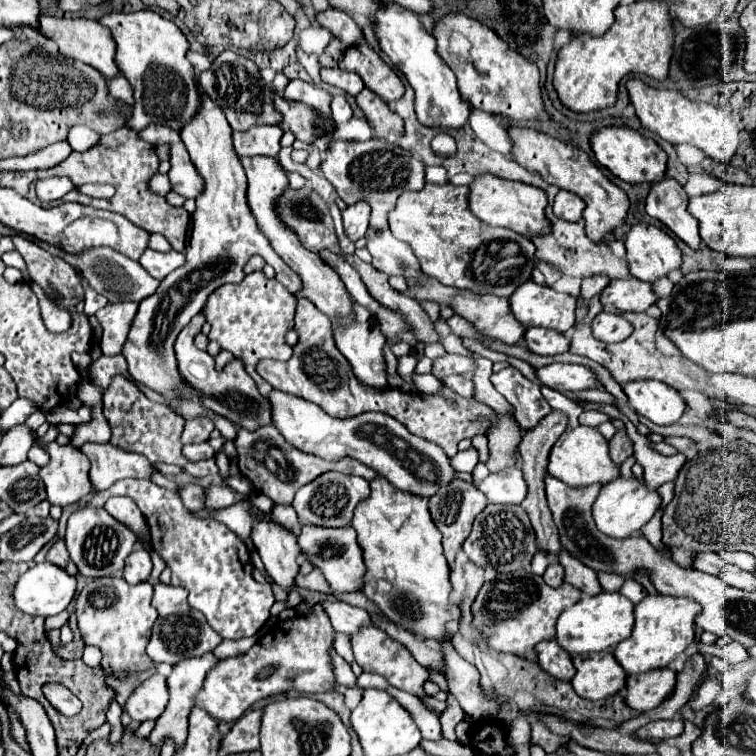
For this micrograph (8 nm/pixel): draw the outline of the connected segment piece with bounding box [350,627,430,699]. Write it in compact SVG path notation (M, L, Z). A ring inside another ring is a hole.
M362 627L354 637L350 637L352 643L352 653L354 653L354 661L368 673L376 673L382 675L392 687L406 691L418 699L424 699L424 683L430 679L430 671L426 667L422 667L412 653L398 641L390 639L382 629L378 627Z

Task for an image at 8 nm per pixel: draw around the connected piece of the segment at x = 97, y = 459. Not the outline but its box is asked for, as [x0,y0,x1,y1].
[80,443,154,491]

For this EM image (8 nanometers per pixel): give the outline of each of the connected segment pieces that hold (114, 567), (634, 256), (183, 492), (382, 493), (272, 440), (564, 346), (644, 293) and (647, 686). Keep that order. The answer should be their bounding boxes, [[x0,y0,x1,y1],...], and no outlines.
[[66,507,136,577],[626,225,682,275],[178,485,204,511],[352,477,460,643],[234,425,378,505],[524,327,570,355],[600,277,656,313],[626,667,676,713]]

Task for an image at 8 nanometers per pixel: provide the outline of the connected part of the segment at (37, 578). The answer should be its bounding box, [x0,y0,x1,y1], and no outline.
[16,563,76,615]

